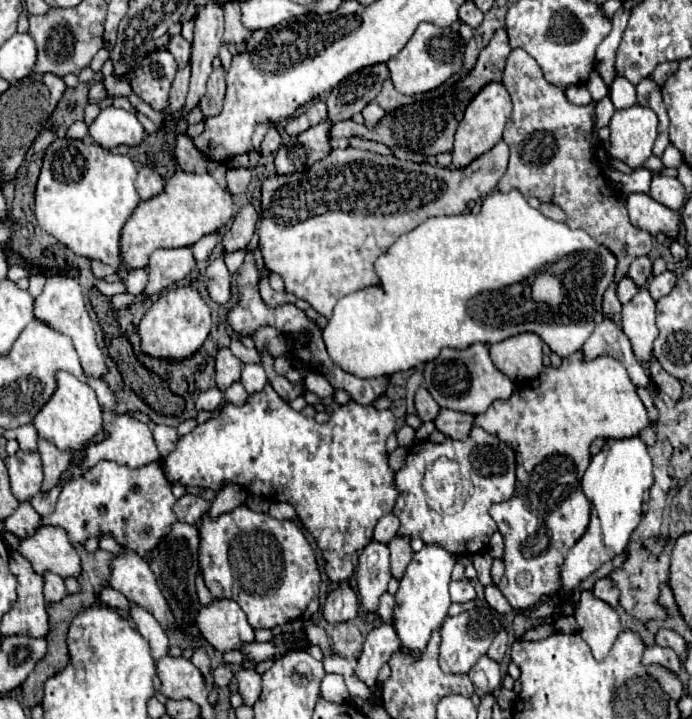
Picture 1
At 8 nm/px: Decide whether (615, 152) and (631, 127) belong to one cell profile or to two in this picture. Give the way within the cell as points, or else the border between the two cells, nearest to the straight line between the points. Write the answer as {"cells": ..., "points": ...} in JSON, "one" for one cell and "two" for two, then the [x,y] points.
{"cells":"one","points":[[627,143]]}

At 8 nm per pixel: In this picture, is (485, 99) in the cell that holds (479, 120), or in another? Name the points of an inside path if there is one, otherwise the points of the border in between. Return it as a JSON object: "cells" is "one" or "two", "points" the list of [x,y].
{"cells":"one","points":[[482,108]]}

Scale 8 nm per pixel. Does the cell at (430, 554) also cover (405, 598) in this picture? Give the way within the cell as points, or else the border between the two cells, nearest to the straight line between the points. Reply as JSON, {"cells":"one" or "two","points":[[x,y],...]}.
{"cells":"one","points":[[408,598]]}

